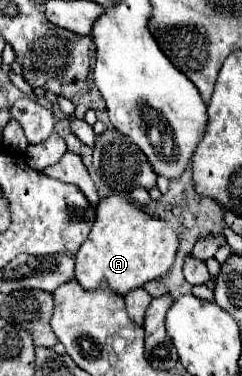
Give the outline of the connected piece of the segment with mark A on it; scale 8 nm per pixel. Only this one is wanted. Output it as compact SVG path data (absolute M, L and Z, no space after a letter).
M109 195L99 201L93 229L75 257L75 279L85 291L107 283L113 293L125 297L129 291L163 277L175 259L177 247L177 235L171 225L149 217L123 197Z

